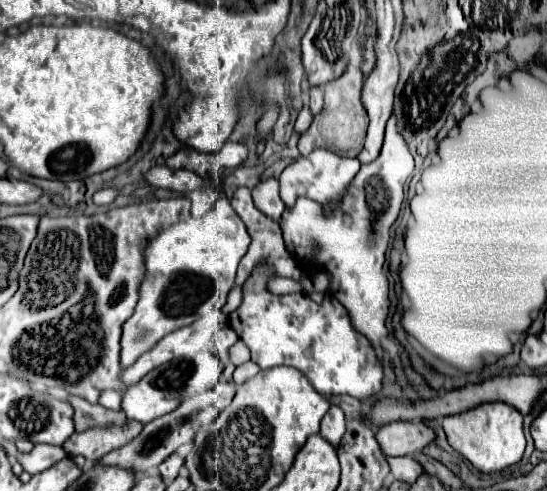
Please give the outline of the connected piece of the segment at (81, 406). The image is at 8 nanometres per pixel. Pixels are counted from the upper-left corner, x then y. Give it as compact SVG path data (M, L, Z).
M67 395L65 401L69 401L75 411L75 415L73 415L75 431L83 431L89 427L99 427L99 425L123 425L123 421L125 421L125 413L121 413L121 411L111 411L111 409L93 405L93 403L73 397L73 395Z

